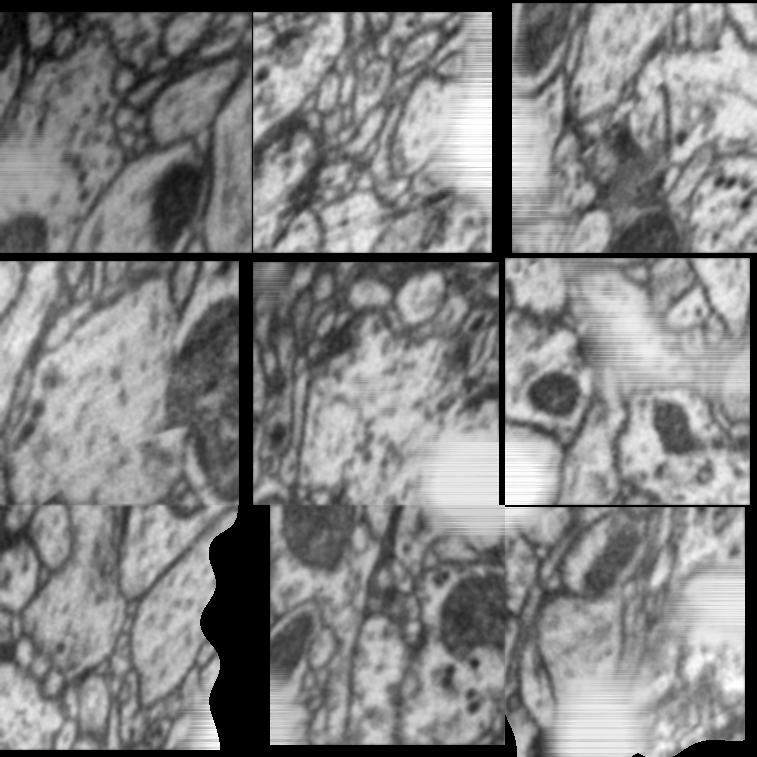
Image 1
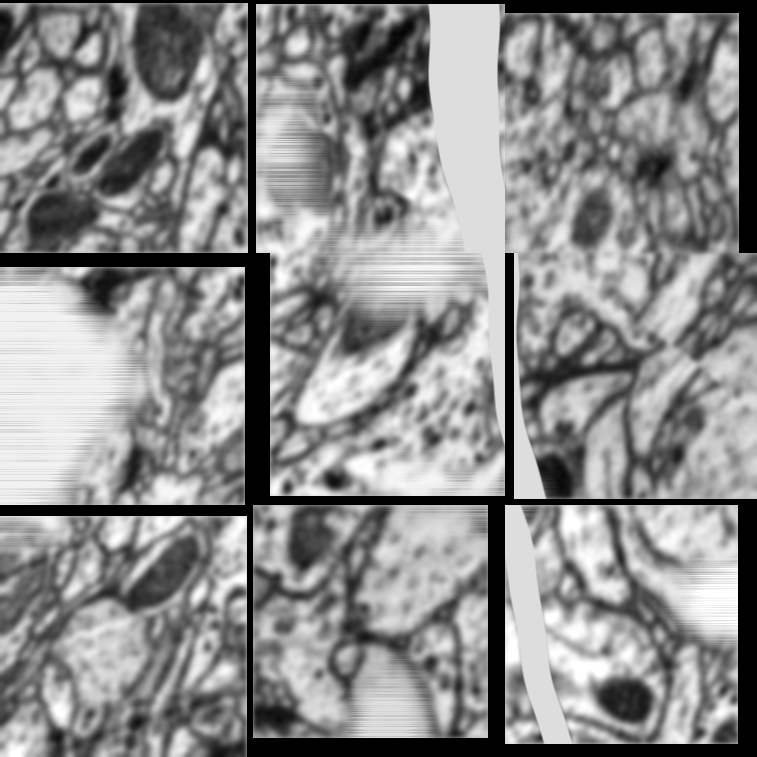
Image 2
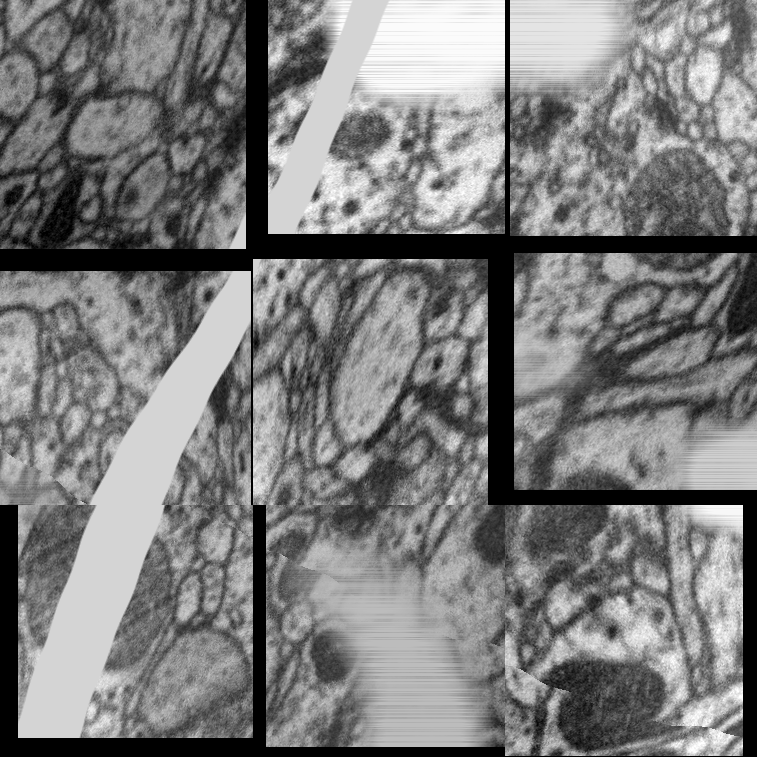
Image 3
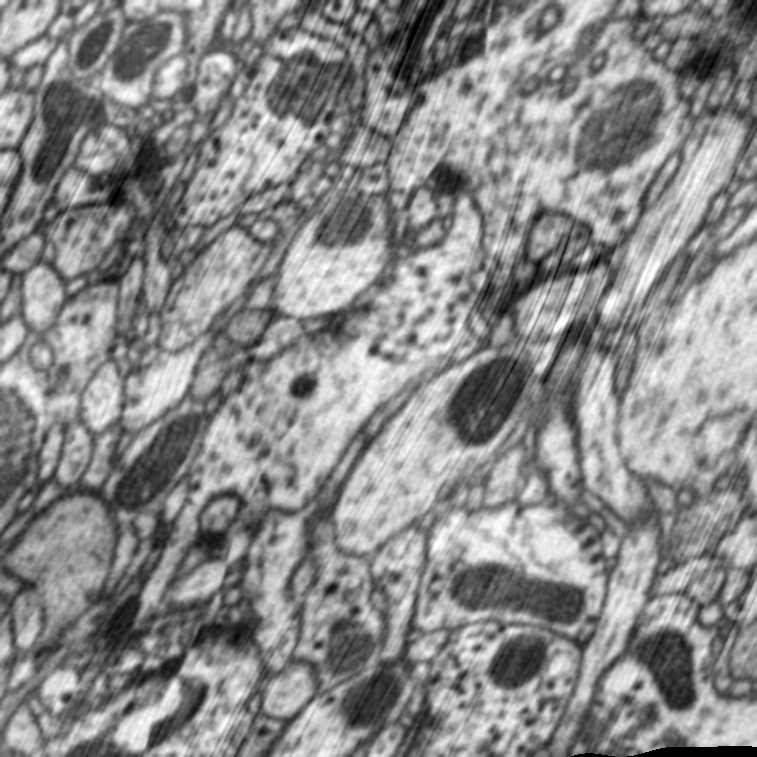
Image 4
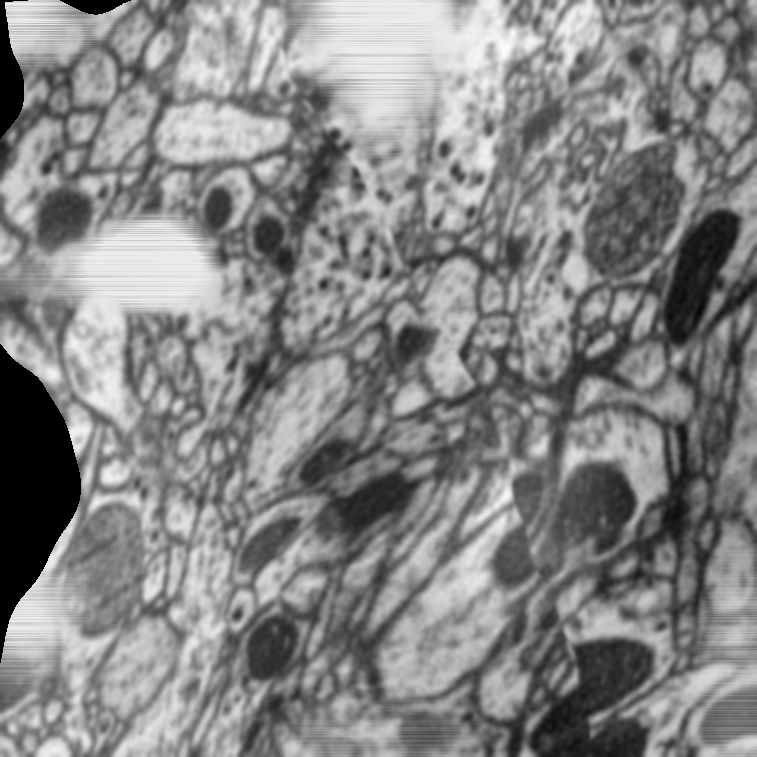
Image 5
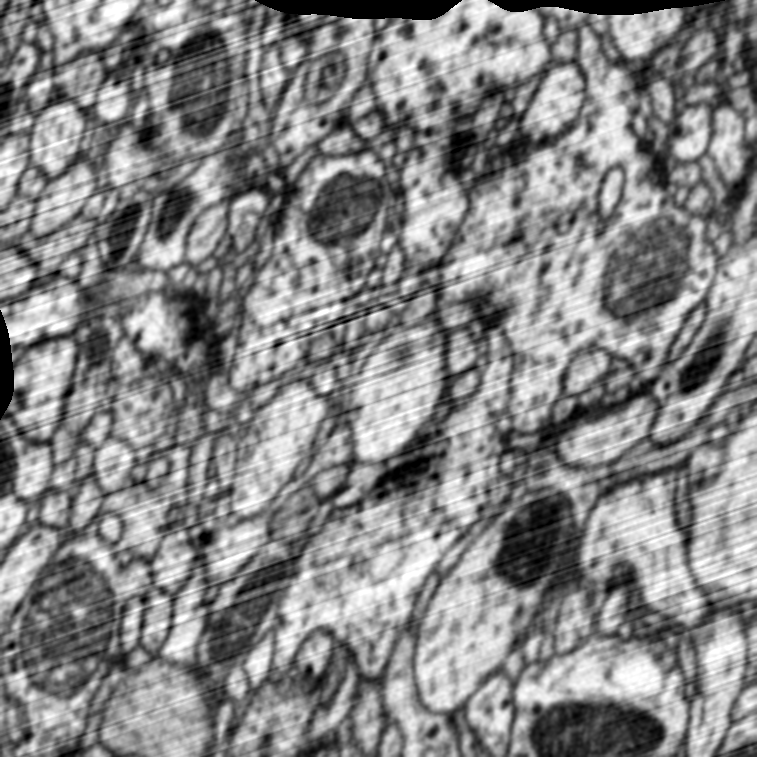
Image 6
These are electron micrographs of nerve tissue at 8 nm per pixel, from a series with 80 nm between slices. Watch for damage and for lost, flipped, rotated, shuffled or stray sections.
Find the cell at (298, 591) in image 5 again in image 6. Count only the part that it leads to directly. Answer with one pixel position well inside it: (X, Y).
(316, 654)

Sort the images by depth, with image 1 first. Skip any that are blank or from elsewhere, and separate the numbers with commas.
1, 2, 4, 6, 3, 5

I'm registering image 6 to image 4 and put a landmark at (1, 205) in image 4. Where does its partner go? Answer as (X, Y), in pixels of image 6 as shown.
(59, 391)

